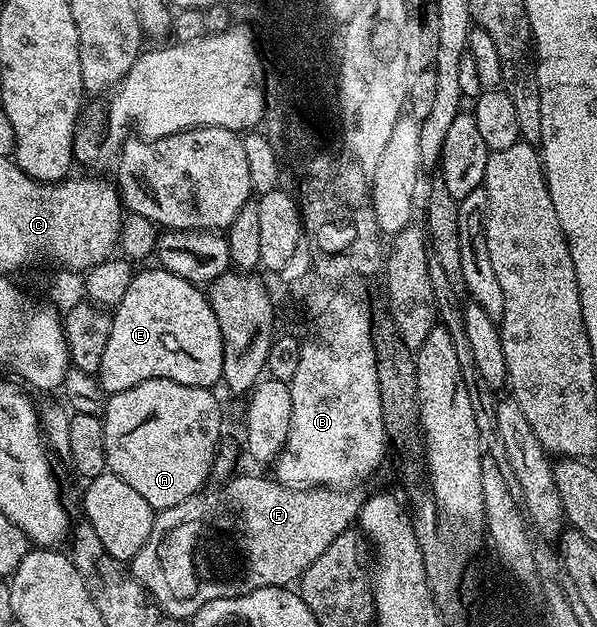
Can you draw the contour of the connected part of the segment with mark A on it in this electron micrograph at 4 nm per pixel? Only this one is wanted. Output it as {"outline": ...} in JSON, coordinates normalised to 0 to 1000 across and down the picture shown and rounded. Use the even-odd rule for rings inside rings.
{"outline":[[[253,603],[246,609],[233,609],[233,616],[219,616],[219,622],[199,622],[188,627],[174,640],[173,662],[169,663],[173,718],[179,724],[178,748],[193,754],[199,762],[206,762],[206,769],[213,769],[213,775],[223,777],[260,813],[300,807],[300,801],[332,789],[338,783],[335,778],[348,769],[350,759],[358,758],[357,735],[363,732],[367,710],[374,702],[370,697],[370,644],[355,632],[357,628],[352,620],[333,616],[307,616],[300,609],[286,609],[280,603]]]}

